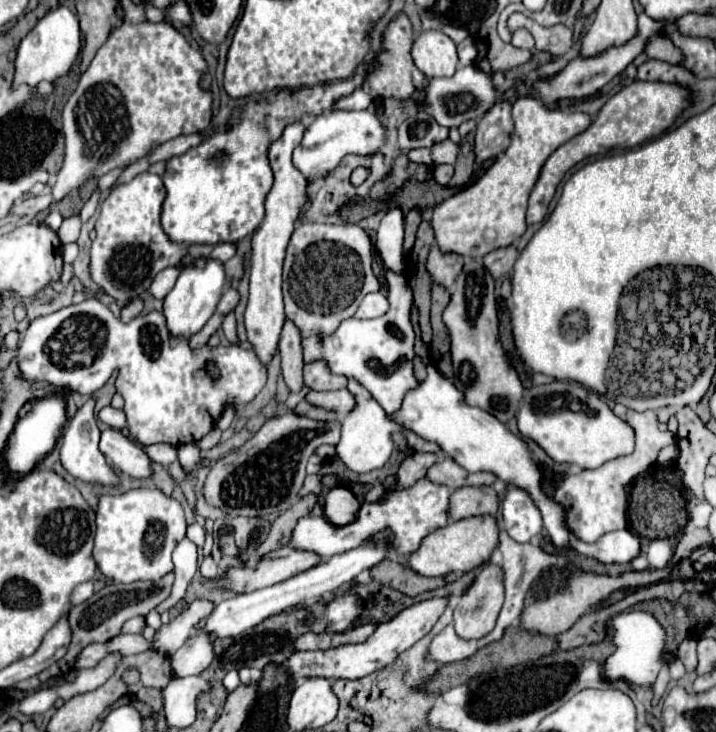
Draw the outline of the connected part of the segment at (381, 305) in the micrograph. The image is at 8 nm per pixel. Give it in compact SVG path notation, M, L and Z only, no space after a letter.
M369 293L365 295L365 299L361 301L355 317L357 319L375 319L381 317L389 311L389 301L383 293Z

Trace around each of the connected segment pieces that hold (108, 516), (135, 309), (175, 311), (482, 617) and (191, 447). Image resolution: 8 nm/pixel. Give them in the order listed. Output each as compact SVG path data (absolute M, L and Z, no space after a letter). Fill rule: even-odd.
M139 487L121 495L99 495L93 559L103 573L117 583L153 581L173 571L171 553L185 537L185 513L177 499L155 487Z
M131 299L123 309L121 309L121 321L131 321L143 311L143 299Z
M197 257L191 267L181 267L177 283L165 297L163 305L167 327L173 335L171 343L177 343L177 337L191 337L193 333L201 331L201 327L213 315L223 289L225 289L225 267L221 261L211 257Z
M489 563L465 591L455 607L455 631L463 639L479 639L487 635L497 621L505 597L503 569Z
M195 443L179 447L179 463L185 473L191 473L193 469L197 469L199 461L201 461L201 455L199 455L199 447Z

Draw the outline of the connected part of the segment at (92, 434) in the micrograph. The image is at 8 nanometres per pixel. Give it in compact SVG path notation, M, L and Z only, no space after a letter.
M89 397L85 405L75 413L73 419L69 419L63 427L63 443L61 443L61 465L65 471L69 471L75 479L87 481L87 483L101 483L101 485L117 485L119 477L117 473L109 467L105 457L101 455L97 447L99 439L99 429L95 421L95 397Z

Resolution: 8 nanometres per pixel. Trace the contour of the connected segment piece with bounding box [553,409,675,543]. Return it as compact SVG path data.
M629 409L625 421L635 431L635 451L631 455L617 457L601 465L599 469L585 469L585 471L579 471L577 475L569 475L553 491L553 501L563 505L565 509L565 521L567 521L569 531L573 531L575 537L579 537L585 543L595 543L603 533L627 527L627 503L629 503L627 487L635 481L639 473L647 471L655 463L657 453L665 445L675 443L673 433L659 431L657 427L659 421L657 421L655 411L637 413Z

